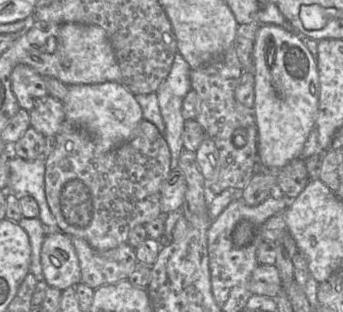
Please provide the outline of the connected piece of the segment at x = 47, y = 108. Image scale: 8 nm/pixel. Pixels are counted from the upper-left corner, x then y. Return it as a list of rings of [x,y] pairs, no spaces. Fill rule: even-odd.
[[[49,94],[35,101],[29,115],[30,125],[45,137],[55,136],[66,126],[62,101]]]

